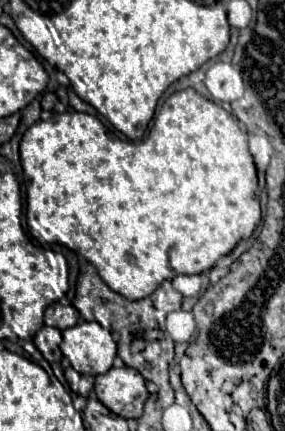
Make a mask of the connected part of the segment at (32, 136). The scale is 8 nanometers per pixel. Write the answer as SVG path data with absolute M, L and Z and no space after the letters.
M186 88L186 90L174 92L170 98L166 98L166 100L164 100L164 104L162 104L162 108L160 108L160 112L158 112L158 116L154 118L148 138L146 138L146 140L142 140L142 142L138 142L138 144L126 142L126 140L122 140L122 138L118 138L118 136L110 134L110 132L108 132L108 130L102 126L102 122L100 122L96 116L90 116L90 114L84 114L84 112L62 112L62 114L54 114L50 120L40 120L40 122L32 124L32 126L26 130L26 134L24 134L20 140L20 160L23 172L26 174L26 178L30 180L30 184L28 184L28 204L26 204L26 217L30 235L42 244L56 243L66 246L70 248L70 250L78 252L78 254L82 254L82 256L84 256L88 262L92 262L92 264L96 266L96 270L98 270L100 278L102 278L102 280L108 284L108 288L110 288L110 290L114 290L114 292L118 292L118 294L122 294L122 296L124 296L124 298L128 298L128 300L140 300L140 298L146 298L146 296L150 296L150 294L156 290L156 286L158 286L162 280L170 280L170 278L174 278L176 274L202 274L204 270L212 268L212 266L214 266L214 264L216 264L216 262L218 262L222 256L226 256L228 252L232 252L232 248L234 248L234 246L236 246L240 240L248 238L248 236L254 232L254 228L258 226L258 222L260 222L258 176L256 176L256 166L254 166L252 154L248 152L248 134L246 134L246 132L244 132L244 130L238 126L236 118L234 118L230 112L226 112L222 106L218 106L218 104L214 104L214 102L206 100L206 98L204 98L204 96L200 96L200 94L198 94L194 88Z

